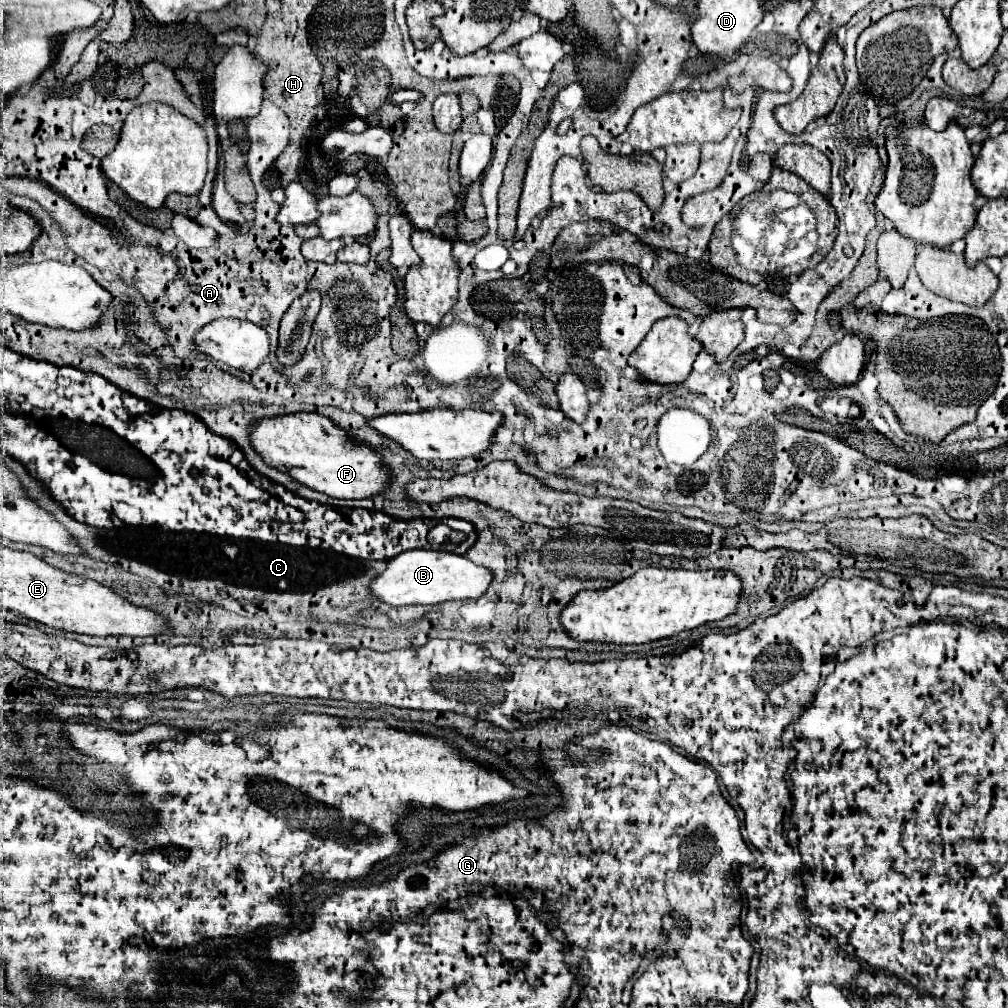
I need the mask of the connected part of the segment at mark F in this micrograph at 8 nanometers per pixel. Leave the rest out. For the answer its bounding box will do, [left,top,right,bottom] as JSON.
[250,414,392,498]

